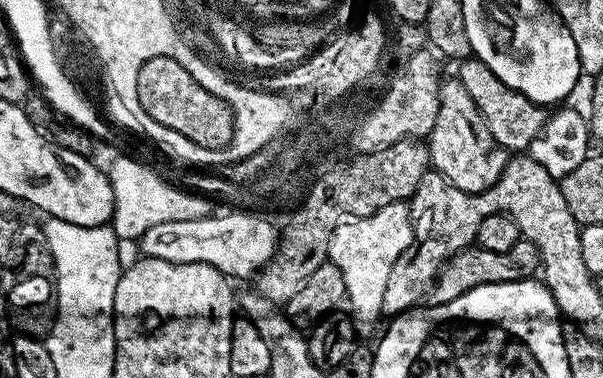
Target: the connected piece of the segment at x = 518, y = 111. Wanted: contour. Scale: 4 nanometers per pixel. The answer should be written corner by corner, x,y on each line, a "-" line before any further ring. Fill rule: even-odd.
472,56
460,61
458,66
458,80
472,96
473,103
484,117
485,124
489,124
493,140
497,140
497,144
508,152
526,151
531,141
541,133
543,125
547,123
548,111
533,100
521,96
521,92
501,84
501,80
497,80
497,76
493,76
493,72
489,72
489,68
485,68
485,64
479,58

